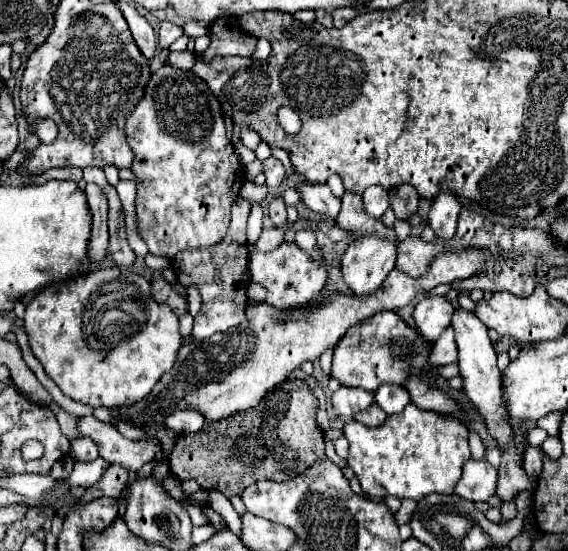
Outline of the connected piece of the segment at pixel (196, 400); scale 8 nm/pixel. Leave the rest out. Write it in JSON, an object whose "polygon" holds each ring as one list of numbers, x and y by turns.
{"polygon":[[469,246,465,250,447,250,439,254,431,262,429,270,419,278,393,268,387,274,383,288,371,296,351,296,325,290,321,292,321,300,311,300,307,308,279,310,271,308,267,302,249,304,243,324,201,342,185,342,175,360,175,368,161,376,147,398,121,408,121,418,125,420,129,416,133,424,163,424,171,410,191,408,201,412,205,420,217,422,227,416,235,416,235,412,253,410,275,384,287,380,289,374,303,362,315,362,325,350,335,348,349,326,373,316,379,310,397,310,407,306,415,294,425,294,439,284,451,284,457,278,471,278,483,272,487,262,495,260,499,260,499,256,493,252]]}

